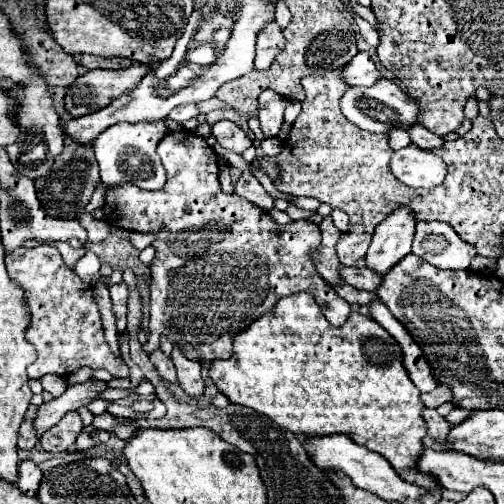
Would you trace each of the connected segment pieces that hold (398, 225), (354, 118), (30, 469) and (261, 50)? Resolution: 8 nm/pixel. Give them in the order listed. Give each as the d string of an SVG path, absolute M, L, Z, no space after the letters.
M406 206L394 210L380 226L376 226L372 244L364 258L366 268L376 272L378 276L386 276L392 266L396 266L406 254L410 254L414 228L416 220Z
M380 78L376 84L368 88L348 86L344 96L340 98L340 110L360 130L368 130L374 134L388 134L392 128L408 130L412 124L418 122L418 116L420 116L420 108L416 106L416 100L408 98L408 94L388 78Z
M24 460L18 468L18 488L28 494L30 498L36 498L36 486L40 484L42 472L38 470L36 462L32 460Z
M272 22L266 24L258 36L256 36L256 58L254 58L254 70L266 70L270 62L276 58L276 54L284 48L284 36L282 28Z

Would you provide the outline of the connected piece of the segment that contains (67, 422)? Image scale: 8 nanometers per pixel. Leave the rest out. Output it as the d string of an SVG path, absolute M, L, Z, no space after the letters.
M68 412L52 430L48 430L40 444L46 452L66 452L70 444L76 442L76 436L82 432L82 420L78 412Z

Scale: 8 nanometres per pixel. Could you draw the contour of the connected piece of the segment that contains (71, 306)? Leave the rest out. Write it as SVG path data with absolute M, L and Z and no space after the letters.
M46 244L36 248L16 248L6 252L6 268L14 282L24 288L32 310L26 338L36 346L38 358L28 366L30 378L42 378L44 374L66 376L82 366L108 370L116 378L128 378L128 366L120 362L108 342L104 342L104 328L92 286L82 282L78 274L64 264L56 248Z

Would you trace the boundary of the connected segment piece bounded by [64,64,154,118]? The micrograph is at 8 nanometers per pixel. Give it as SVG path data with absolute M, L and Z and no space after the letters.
M132 64L126 70L88 70L66 90L64 102L68 114L80 118L108 106L120 94L130 92L140 82L140 76L152 68L148 64Z

